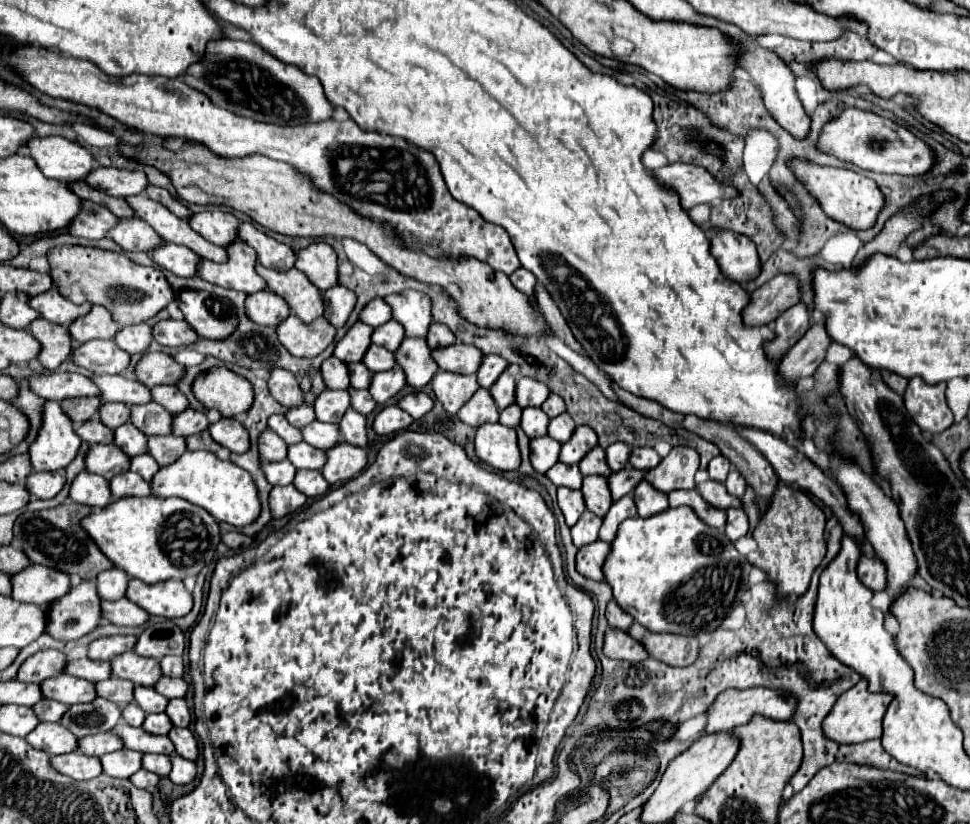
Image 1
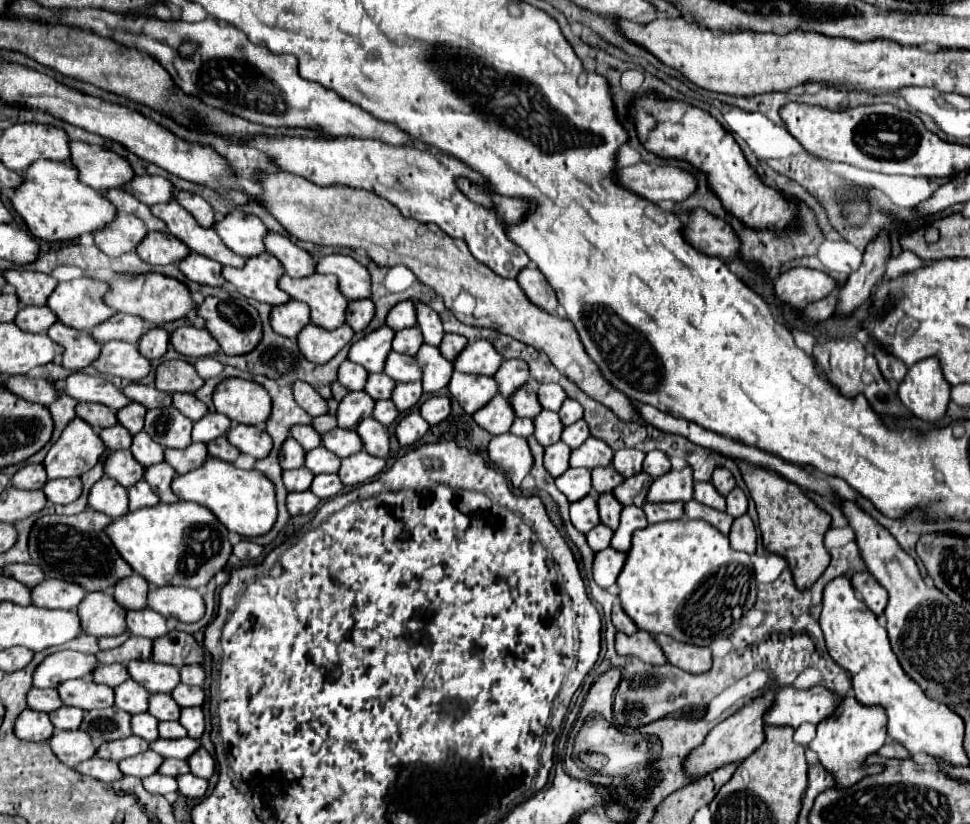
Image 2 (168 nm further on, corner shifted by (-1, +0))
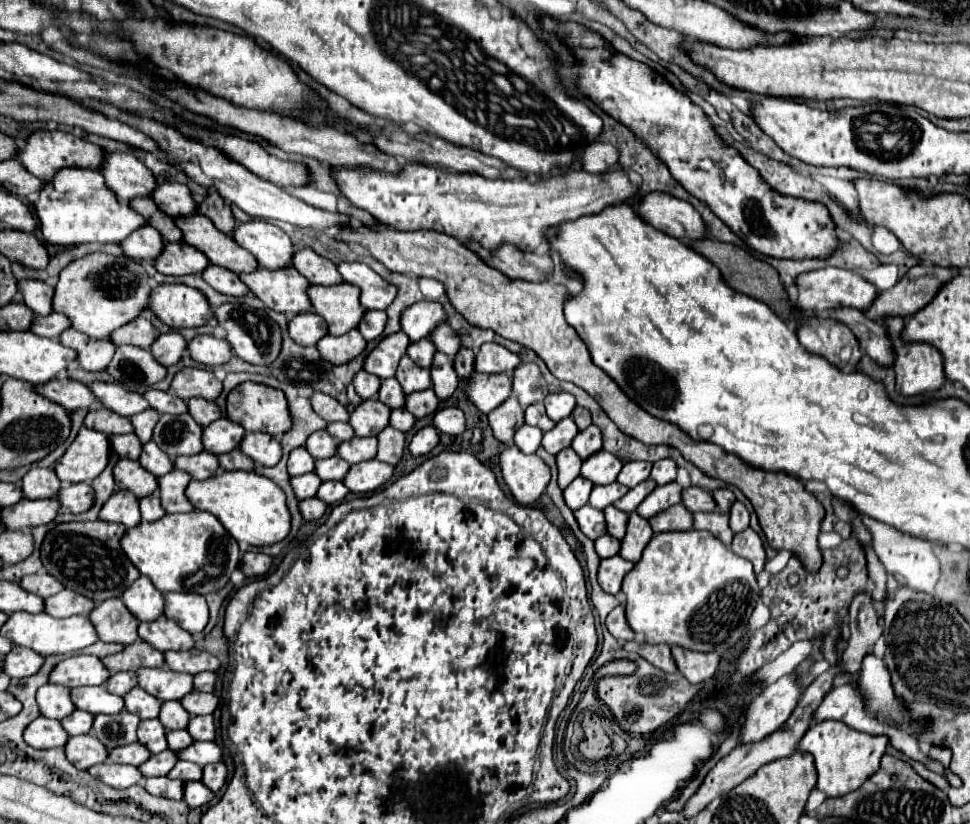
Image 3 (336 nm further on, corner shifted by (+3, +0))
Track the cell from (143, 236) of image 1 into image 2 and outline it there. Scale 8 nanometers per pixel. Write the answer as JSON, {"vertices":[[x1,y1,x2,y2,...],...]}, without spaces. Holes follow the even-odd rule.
{"vertices":[[149,231,143,243,135,247,135,251,145,263,151,263,151,265,177,263,189,253,187,245,179,243,179,239,175,239,167,231]]}

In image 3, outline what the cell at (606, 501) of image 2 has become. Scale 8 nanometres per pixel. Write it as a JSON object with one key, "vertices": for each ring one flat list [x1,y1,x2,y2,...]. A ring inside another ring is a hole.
{"vertices":[[613,505,607,507,603,513,605,513,605,519,607,519,607,531,609,531,609,535,613,535,615,539,623,539,625,531,627,531,627,519,629,519,629,515,619,511,619,509,615,509]]}

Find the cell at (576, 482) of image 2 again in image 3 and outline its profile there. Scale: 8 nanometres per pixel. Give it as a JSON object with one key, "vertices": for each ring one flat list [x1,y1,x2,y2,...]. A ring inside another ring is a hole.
{"vertices":[[579,477,579,479,575,479,575,483,571,483,571,485,563,491,565,503,569,505,571,511,577,511,579,507,587,505,587,499,589,499,589,495,591,495,591,487,593,487,593,483,591,483,589,479]]}

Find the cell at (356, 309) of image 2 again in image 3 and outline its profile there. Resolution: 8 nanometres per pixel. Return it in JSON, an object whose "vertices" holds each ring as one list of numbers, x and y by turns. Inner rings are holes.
{"vertices":[[365,311,363,321,359,323,359,331,363,333,363,337,367,341,375,341,377,337,381,337,383,329,387,323,387,313,385,311]]}

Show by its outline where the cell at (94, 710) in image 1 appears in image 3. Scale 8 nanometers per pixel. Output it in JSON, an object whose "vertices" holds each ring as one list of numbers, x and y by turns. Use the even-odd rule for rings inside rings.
{"vertices":[[125,709,117,715,97,715,91,735,95,735,107,749,113,749,135,743,139,723,141,719]]}

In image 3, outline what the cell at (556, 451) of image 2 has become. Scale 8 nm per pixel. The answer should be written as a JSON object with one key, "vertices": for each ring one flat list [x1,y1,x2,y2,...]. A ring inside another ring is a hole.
{"vertices":[[571,447,563,449,563,451,557,455,559,487,561,487,561,489,567,489,569,483,581,475,581,463,583,463,583,461,579,459,579,455,577,455]]}

